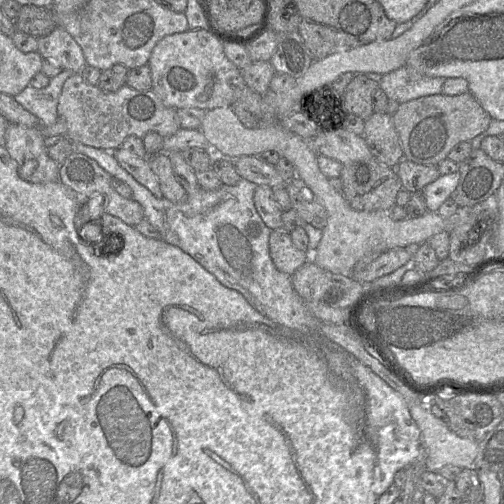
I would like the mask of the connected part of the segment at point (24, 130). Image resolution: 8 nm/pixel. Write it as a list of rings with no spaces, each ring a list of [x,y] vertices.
[[[10,123],[6,129],[5,148],[18,164],[21,179],[43,184],[58,180],[59,165],[51,159],[44,146],[40,128]]]

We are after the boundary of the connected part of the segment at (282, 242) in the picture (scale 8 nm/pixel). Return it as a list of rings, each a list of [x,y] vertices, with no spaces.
[[[283,229],[271,232],[269,252],[275,267],[288,275],[292,275],[311,258],[309,251],[302,251],[294,246],[290,232]]]

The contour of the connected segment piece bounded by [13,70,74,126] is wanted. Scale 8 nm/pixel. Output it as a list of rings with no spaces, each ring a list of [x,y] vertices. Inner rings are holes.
[[[63,70],[50,78],[49,84],[41,89],[27,86],[13,98],[23,108],[41,121],[41,126],[50,126],[58,119],[57,105],[65,81],[74,74],[71,70]]]

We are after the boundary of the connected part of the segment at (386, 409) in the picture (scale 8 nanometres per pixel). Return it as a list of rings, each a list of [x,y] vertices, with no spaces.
[[[367,367],[367,380],[360,382],[366,398],[365,434],[376,449],[372,491],[379,497],[393,484],[394,476],[423,456],[421,432],[413,420],[408,405],[384,380]]]

